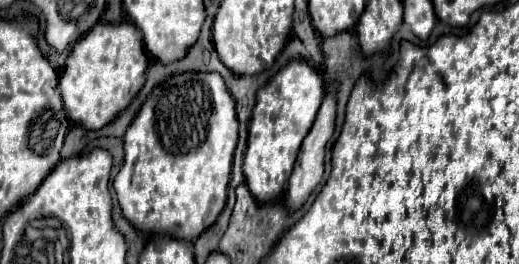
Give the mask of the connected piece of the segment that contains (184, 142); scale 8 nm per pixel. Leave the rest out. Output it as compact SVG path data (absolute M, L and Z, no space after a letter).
M183 72L183 74L175 74L169 76L167 80L163 80L161 84L157 84L153 88L153 92L147 96L147 100L143 102L143 106L139 108L137 116L133 118L131 126L127 128L125 136L123 136L123 150L125 150L125 162L123 168L119 170L113 188L117 194L117 202L121 206L123 216L137 228L143 232L167 232L171 236L179 236L179 240L187 240L193 242L199 238L199 234L203 230L207 230L217 216L221 214L225 202L227 202L227 186L229 186L229 176L231 176L231 164L233 164L233 152L237 146L237 138L239 138L239 128L237 128L237 114L235 114L235 100L233 96L227 92L223 78L215 72Z

